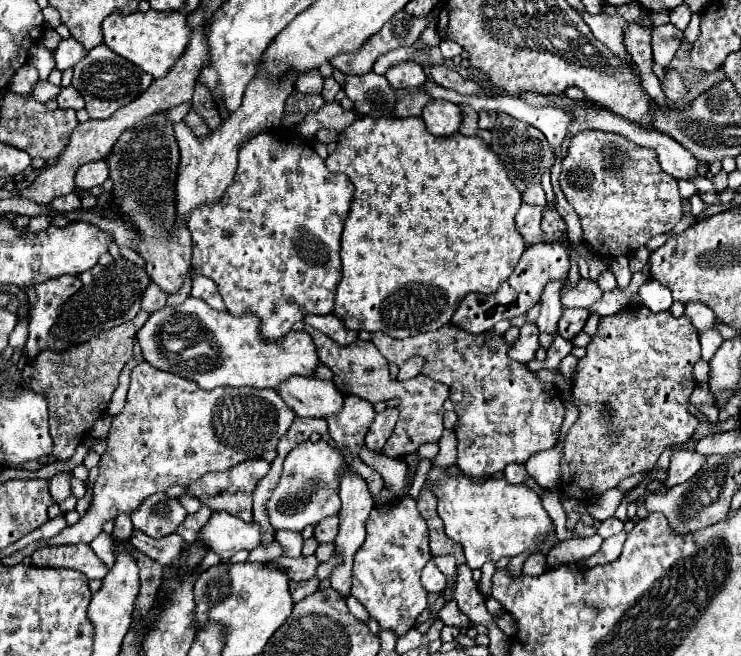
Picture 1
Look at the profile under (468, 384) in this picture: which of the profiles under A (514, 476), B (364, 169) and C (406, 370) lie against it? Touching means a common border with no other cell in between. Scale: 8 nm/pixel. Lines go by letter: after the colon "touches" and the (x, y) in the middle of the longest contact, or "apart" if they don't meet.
A: touches (511, 463)
B: touches (411, 335)
C: touches (411, 358)

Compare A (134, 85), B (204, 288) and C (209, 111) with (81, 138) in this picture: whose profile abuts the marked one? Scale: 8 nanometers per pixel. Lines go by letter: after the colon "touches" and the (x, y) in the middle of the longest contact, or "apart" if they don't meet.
A: touches (124, 105)
B: apart
C: touches (193, 91)

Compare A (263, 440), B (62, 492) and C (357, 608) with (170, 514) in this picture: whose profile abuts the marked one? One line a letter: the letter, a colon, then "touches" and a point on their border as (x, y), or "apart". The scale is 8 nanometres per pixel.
A: touches (145, 499)
B: apart
C: apart

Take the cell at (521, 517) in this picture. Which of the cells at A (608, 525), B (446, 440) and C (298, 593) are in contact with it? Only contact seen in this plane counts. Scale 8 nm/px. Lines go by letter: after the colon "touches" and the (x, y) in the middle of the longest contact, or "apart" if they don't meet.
A: apart
B: touches (440, 466)
C: apart

